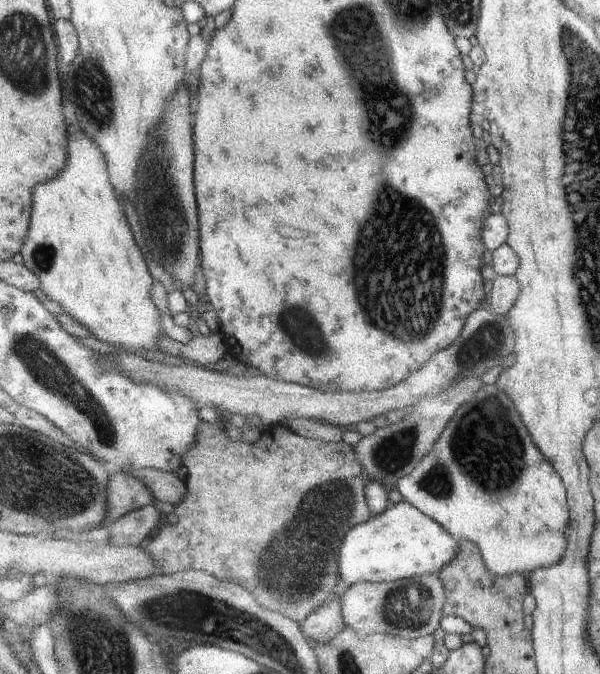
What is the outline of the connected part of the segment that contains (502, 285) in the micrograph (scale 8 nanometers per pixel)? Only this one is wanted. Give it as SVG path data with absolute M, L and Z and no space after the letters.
M497 276L486 296L485 303L495 314L508 314L517 304L519 294L521 294L521 284L516 276Z

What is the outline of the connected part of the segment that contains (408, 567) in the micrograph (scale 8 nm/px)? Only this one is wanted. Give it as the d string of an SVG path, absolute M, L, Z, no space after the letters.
M407 501L389 506L381 516L355 526L339 551L339 574L349 587L359 582L397 582L424 574L439 574L458 555L459 540L442 524Z

